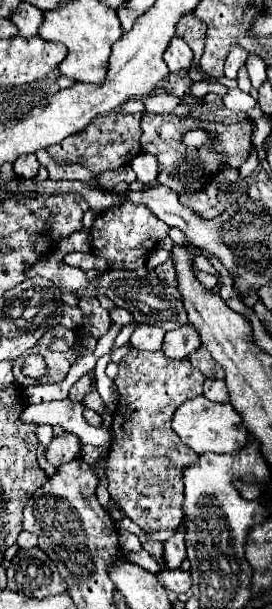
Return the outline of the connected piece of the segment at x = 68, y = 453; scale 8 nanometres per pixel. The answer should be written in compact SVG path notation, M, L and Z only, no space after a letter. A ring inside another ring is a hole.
M63 432L61 438L51 440L51 444L47 446L45 458L53 466L63 466L65 462L71 462L73 458L79 456L79 446L81 446L81 440L75 438L75 434Z

